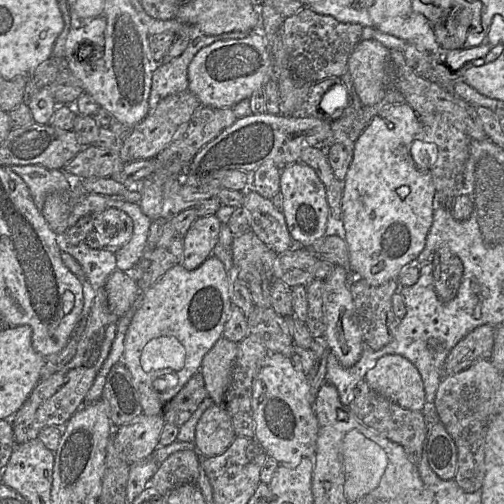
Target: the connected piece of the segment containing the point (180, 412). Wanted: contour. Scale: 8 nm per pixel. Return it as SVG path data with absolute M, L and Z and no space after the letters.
M198 371L165 406L163 411L165 422L178 427L182 426L207 396L204 378Z

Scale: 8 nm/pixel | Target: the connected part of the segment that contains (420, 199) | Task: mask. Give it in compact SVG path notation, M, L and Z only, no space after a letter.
M407 103L387 106L377 113L366 128L361 132L354 142L353 158L349 165L345 179L342 182L342 235L348 247L351 280L360 278L371 285L380 285L389 280L397 279L399 273L410 264L415 264L416 258L425 246L426 237L433 219L434 185L429 172L421 171L415 165L410 149L415 140L421 141L418 134L421 131L421 122L418 115Z

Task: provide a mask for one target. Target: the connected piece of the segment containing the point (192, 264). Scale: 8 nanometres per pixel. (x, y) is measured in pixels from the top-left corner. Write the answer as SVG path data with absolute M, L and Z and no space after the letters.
M216 215L198 217L183 239L182 266L187 270L199 267L210 255L218 242L221 221Z

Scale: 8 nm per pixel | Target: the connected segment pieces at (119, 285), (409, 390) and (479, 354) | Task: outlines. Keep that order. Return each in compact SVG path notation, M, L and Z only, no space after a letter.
M114 271L104 286L108 307L121 318L134 304L140 291L129 272Z
M387 354L379 358L366 372L364 382L402 408L422 411L426 404L420 373L401 355Z
M489 324L481 325L462 338L448 354L443 374L455 374L465 370L479 359L490 359L495 328Z

